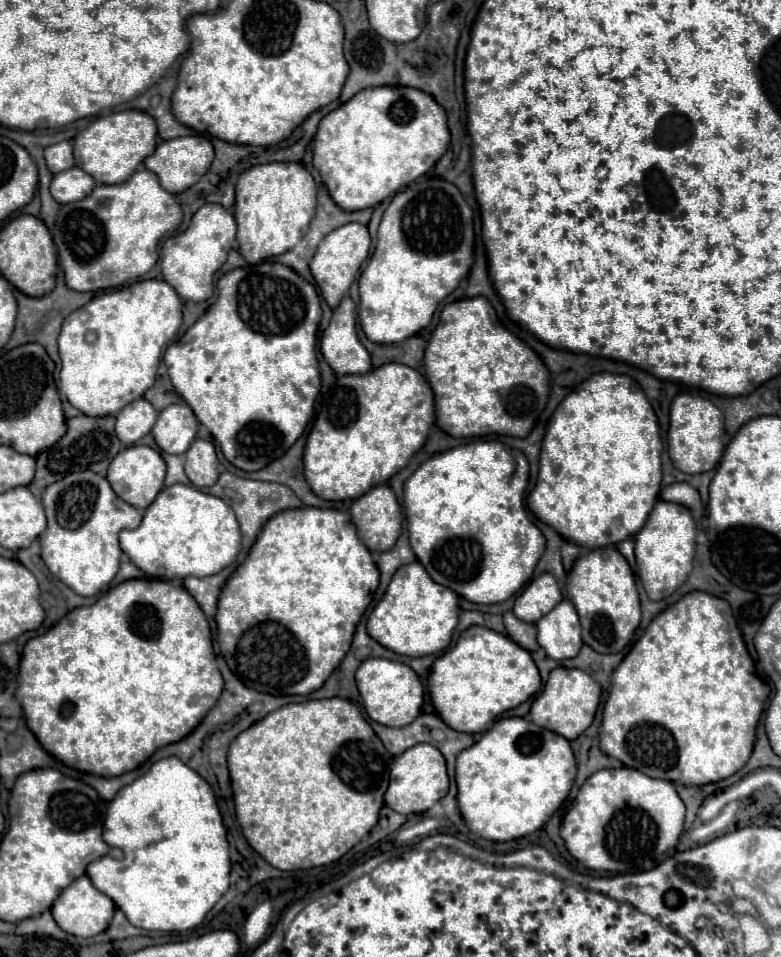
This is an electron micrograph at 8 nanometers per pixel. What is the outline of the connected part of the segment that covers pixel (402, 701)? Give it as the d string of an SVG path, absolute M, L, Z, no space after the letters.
M365 659L355 673L357 687L365 705L367 715L387 727L405 727L422 710L423 687L417 673L401 661L389 659Z

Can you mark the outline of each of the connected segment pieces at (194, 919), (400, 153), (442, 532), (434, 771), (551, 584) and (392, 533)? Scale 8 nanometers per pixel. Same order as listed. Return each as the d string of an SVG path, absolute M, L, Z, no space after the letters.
M177 757L159 759L145 775L117 793L107 807L103 839L109 845L109 853L89 863L87 877L101 893L113 899L113 903L135 927L147 931L193 929L229 889L229 843L215 795L207 781Z
M371 87L359 91L351 101L325 115L313 141L313 167L319 171L331 199L345 211L379 205L401 187L425 175L449 147L445 109L425 91L413 87Z
M483 438L433 455L405 481L403 504L409 543L435 583L481 605L507 601L529 583L539 557L545 551L545 537L533 525L524 506L528 481L529 464L521 451L515 451L501 441Z
M419 743L407 749L403 755L394 758L390 769L389 786L384 795L384 804L401 815L425 813L447 795L447 787L449 787L449 781L447 781L443 755L433 745Z
M551 573L535 577L515 599L513 613L525 623L537 623L561 601L561 591Z
M377 485L355 499L351 517L371 551L389 551L401 533L401 509L387 485Z

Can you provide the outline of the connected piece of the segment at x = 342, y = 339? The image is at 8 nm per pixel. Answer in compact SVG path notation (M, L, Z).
M345 297L333 311L329 327L321 337L321 353L337 375L367 373L371 369L371 357L357 337L355 303Z

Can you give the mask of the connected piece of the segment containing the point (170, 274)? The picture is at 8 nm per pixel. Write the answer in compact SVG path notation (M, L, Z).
M207 203L193 215L189 227L183 233L171 235L163 241L163 245L161 245L161 273L163 273L165 281L179 293L181 299L205 301L213 295L213 277L221 269L221 265L227 261L227 253L235 247L235 233L237 233L235 217L225 207L215 205L215 203Z

